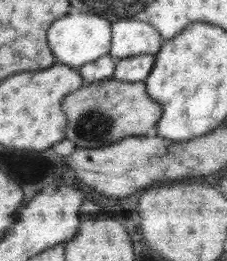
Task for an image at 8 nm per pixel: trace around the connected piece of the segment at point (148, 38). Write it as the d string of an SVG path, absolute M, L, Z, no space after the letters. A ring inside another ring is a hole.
M125 18L111 24L111 57L125 59L143 53L153 54L161 49L165 39L149 23L135 18Z

